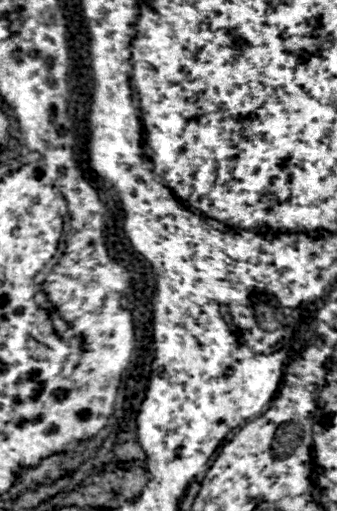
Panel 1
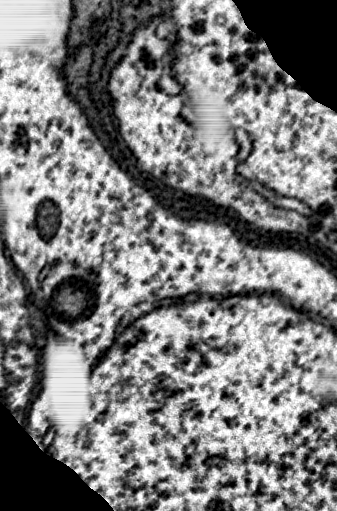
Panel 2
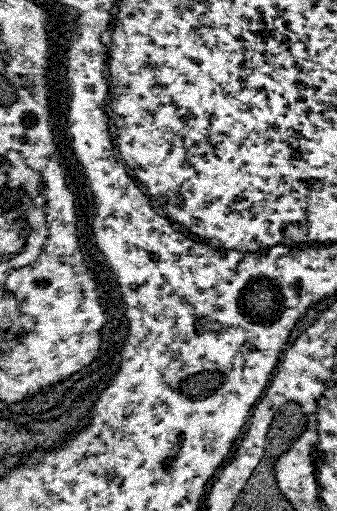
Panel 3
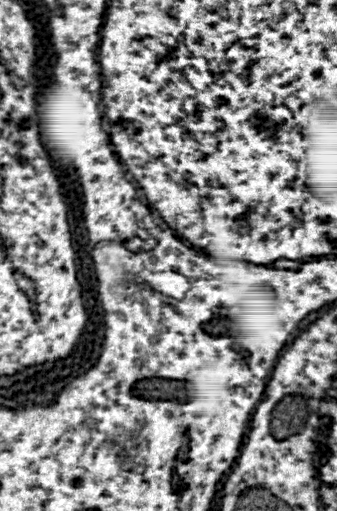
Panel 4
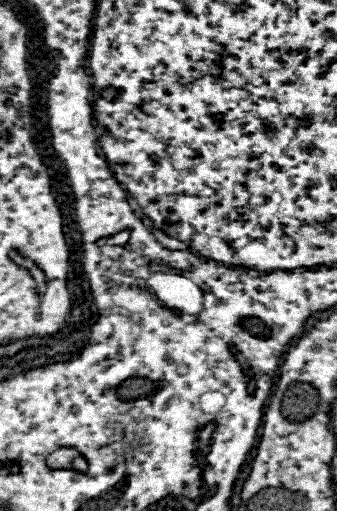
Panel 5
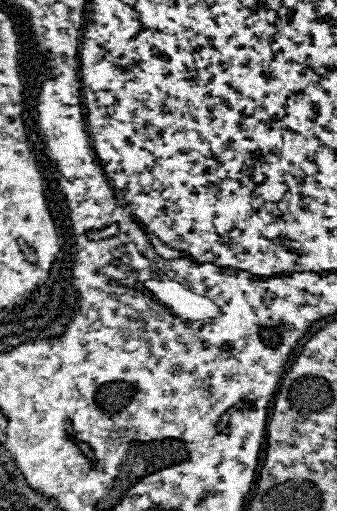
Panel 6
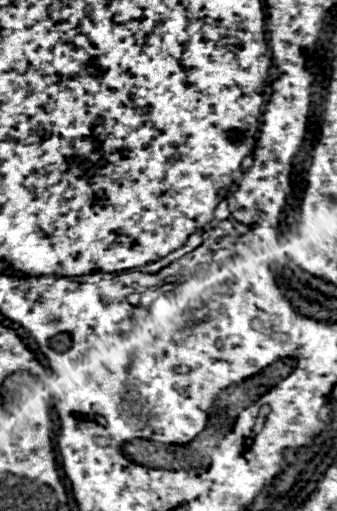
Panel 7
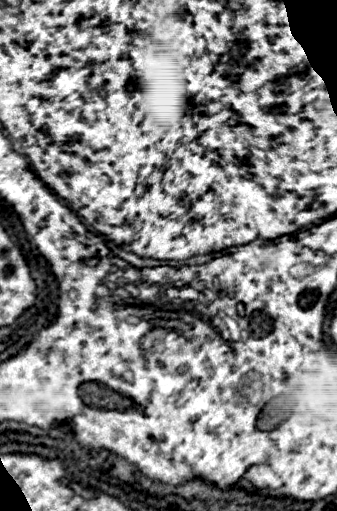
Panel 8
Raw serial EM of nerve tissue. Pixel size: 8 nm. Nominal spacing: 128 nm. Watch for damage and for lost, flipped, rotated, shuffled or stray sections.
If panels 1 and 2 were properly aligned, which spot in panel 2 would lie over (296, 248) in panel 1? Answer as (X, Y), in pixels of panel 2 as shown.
(95, 360)

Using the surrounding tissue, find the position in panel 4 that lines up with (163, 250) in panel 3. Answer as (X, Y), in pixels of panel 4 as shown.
(159, 246)

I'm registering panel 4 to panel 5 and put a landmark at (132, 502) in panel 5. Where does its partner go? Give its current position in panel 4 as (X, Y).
(133, 508)

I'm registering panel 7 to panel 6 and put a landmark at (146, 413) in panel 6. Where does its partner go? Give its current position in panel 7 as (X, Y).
(185, 416)

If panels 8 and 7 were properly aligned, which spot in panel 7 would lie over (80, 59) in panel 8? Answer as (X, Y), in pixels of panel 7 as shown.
(181, 35)

